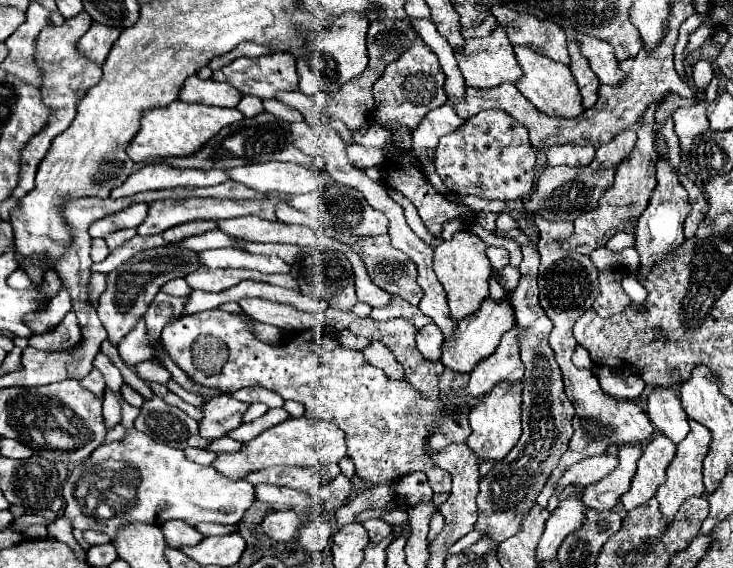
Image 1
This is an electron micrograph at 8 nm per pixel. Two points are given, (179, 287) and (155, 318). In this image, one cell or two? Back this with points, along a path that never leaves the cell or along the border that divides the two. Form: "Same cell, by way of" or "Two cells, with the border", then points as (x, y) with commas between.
Two cells, with the border (162, 290), (165, 293), (174, 294), (174, 296), (186, 298)

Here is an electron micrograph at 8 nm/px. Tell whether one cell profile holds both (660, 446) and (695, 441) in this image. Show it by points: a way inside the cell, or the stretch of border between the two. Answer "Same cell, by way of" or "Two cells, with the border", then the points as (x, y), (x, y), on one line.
Two cells, with the border (655, 498), (659, 487), (667, 481), (667, 469), (677, 452), (676, 444)

